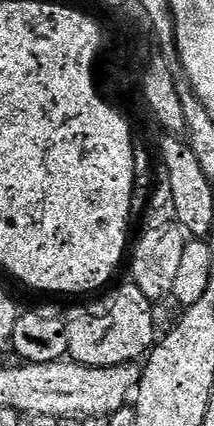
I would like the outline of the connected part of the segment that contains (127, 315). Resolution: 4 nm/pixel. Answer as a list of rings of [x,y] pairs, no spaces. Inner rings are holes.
[[[126,282],[98,304],[75,309],[67,316],[69,356],[89,368],[110,368],[140,361],[155,343],[153,305],[154,301],[148,300],[137,284]]]

